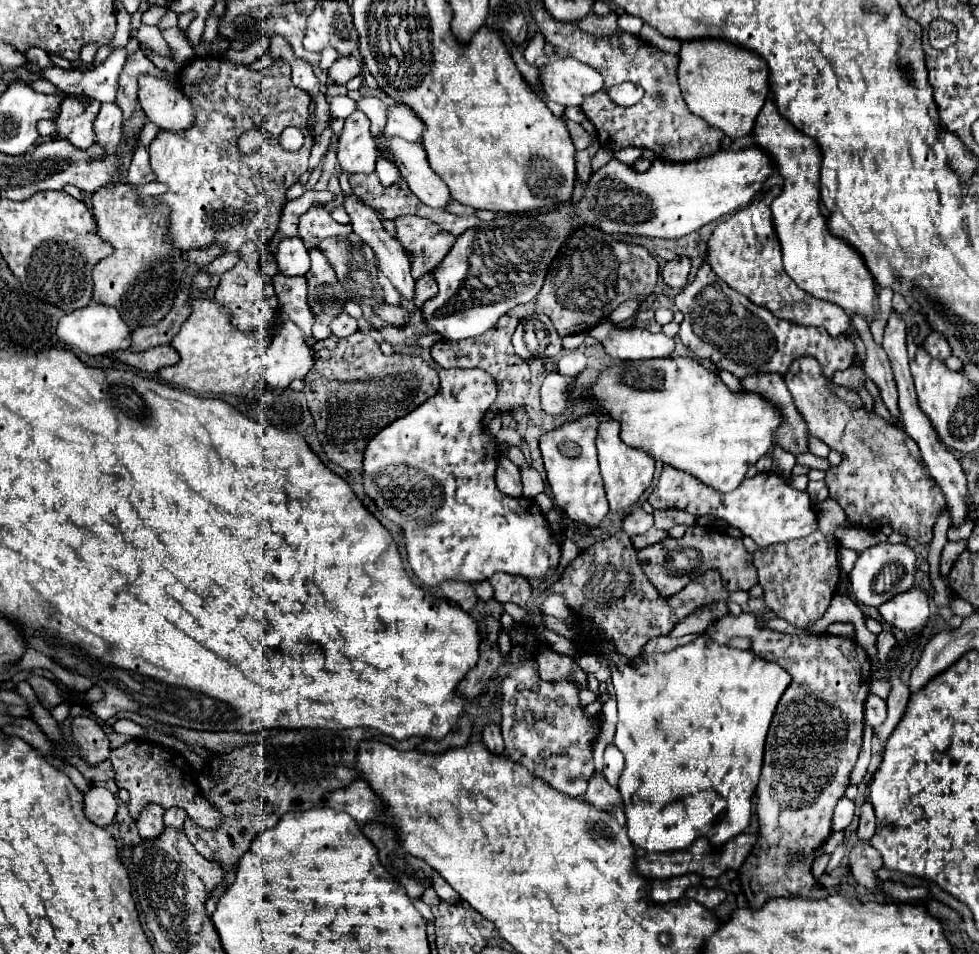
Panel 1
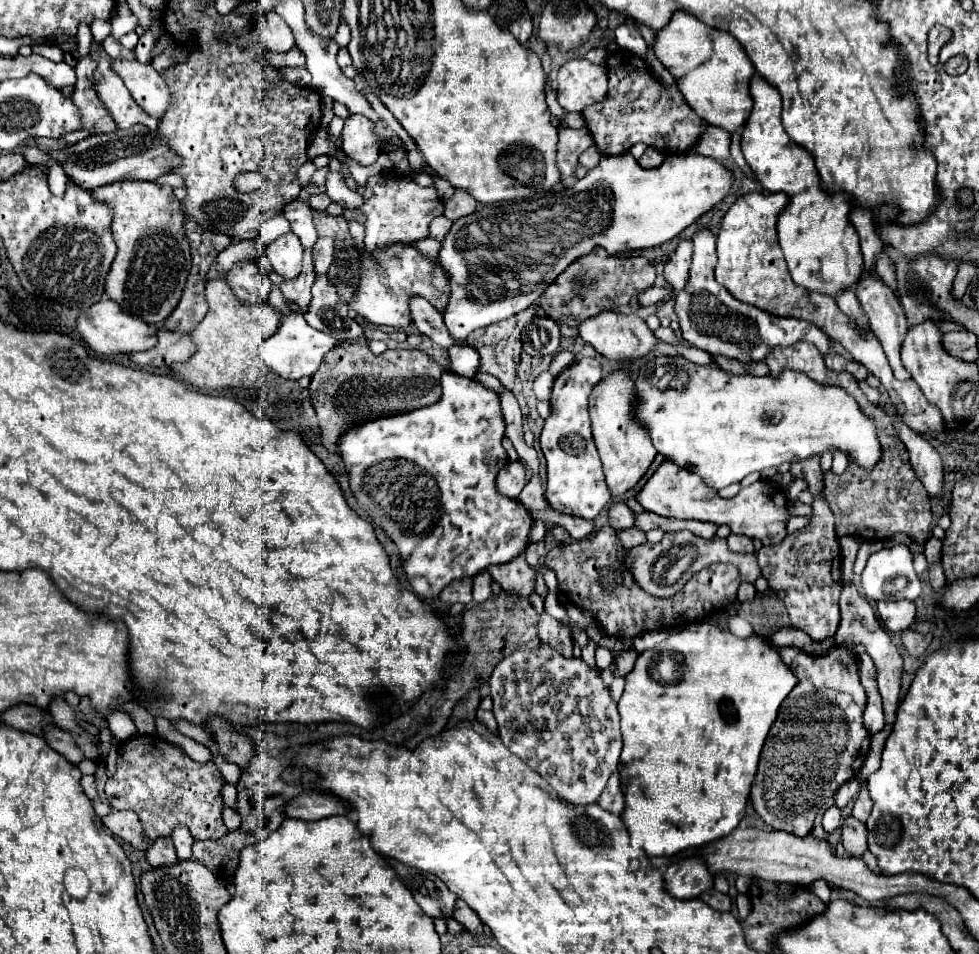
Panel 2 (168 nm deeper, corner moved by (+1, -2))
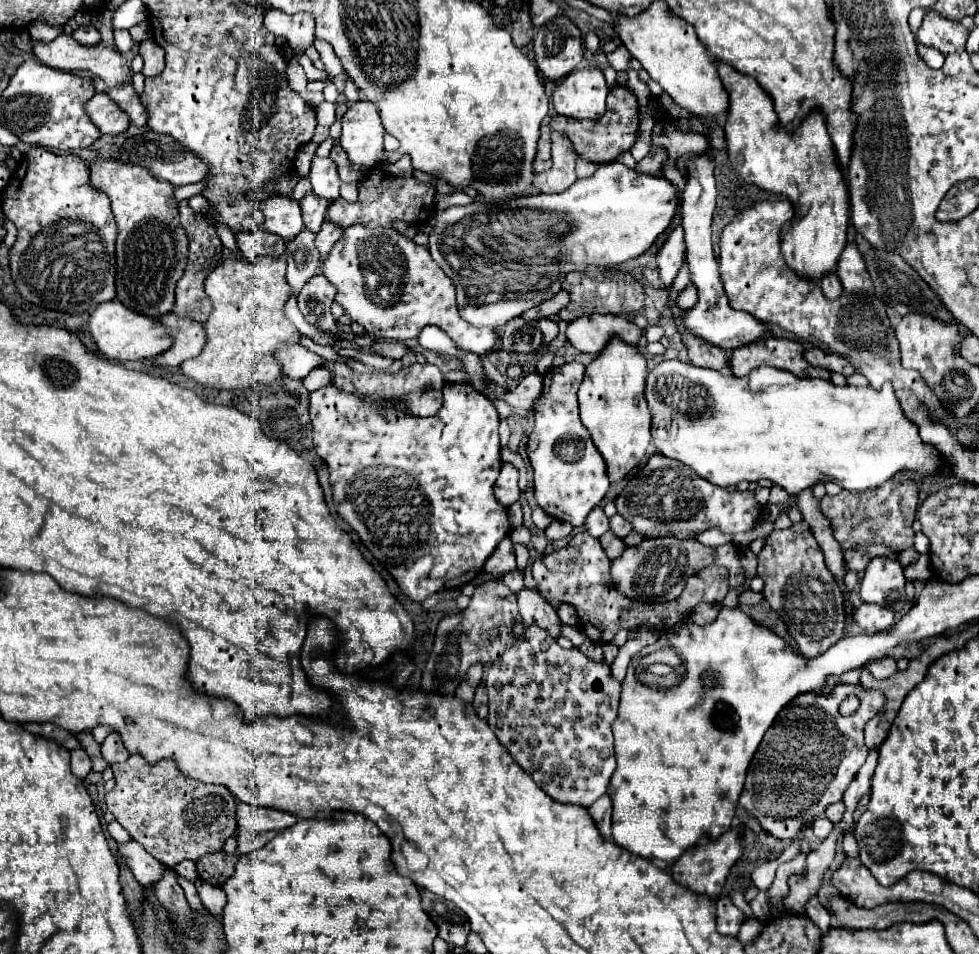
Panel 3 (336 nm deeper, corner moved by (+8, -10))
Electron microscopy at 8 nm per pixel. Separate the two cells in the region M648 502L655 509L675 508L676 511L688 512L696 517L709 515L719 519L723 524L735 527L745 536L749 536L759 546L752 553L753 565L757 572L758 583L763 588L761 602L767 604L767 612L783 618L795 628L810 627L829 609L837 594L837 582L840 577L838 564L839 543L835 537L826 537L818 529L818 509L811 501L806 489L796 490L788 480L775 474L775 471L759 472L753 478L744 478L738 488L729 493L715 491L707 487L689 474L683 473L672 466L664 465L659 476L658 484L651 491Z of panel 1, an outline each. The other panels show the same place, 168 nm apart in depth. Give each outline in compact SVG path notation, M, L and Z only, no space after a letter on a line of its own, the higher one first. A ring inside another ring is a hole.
M664 465L658 484L648 498L655 509L675 508L676 511L688 512L696 517L709 515L719 519L752 538L759 548L803 538L818 530L818 509L806 489L796 490L775 471L759 472L753 478L744 478L738 488L722 493L689 474Z
M818 529L809 536L770 544L752 553L758 583L763 588L761 602L767 604L767 612L783 618L795 628L810 627L829 609L837 594L840 577L838 564L839 543L835 537L826 537Z

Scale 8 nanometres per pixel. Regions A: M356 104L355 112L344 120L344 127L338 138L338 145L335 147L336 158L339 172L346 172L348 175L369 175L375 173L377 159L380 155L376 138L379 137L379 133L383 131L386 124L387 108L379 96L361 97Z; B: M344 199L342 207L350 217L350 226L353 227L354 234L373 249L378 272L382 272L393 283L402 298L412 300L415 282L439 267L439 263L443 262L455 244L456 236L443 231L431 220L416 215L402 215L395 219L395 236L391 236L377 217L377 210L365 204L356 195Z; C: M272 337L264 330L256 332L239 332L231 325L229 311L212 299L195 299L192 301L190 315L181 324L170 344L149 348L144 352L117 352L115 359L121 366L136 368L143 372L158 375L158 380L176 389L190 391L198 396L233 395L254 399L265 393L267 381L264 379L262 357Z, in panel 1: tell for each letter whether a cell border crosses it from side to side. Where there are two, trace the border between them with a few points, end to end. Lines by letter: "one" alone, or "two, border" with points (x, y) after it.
A: two, border (357, 109), (359, 108), (367, 116), (370, 122), (370, 132), (375, 138)
B: two, border (395, 236), (409, 258), (410, 275), (415, 281)
C: two, border (169, 345), (175, 350), (179, 359), (172, 365), (162, 367), (156, 373)

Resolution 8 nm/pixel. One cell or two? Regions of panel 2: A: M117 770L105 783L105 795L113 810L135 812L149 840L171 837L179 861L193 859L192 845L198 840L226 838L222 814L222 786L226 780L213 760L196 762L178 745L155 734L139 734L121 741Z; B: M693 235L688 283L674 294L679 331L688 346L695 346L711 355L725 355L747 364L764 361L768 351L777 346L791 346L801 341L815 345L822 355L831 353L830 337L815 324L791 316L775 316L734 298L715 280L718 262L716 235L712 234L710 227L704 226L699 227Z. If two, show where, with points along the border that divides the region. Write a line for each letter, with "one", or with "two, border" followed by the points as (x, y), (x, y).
A: two, border (171, 836), (171, 833), (182, 824), (195, 840)
B: one

